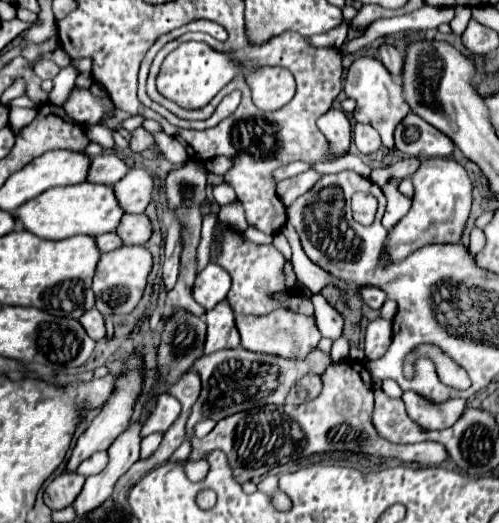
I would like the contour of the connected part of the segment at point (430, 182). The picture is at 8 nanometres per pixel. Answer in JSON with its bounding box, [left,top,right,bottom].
[385,158,471,262]

